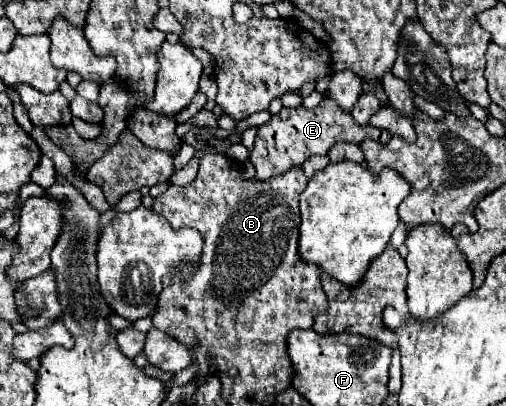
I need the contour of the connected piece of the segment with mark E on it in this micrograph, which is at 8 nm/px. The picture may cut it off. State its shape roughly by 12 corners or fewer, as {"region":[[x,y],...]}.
{"region":[[334,100],[282,108],[258,128],[258,180],[302,166],[336,142],[382,142]]}

